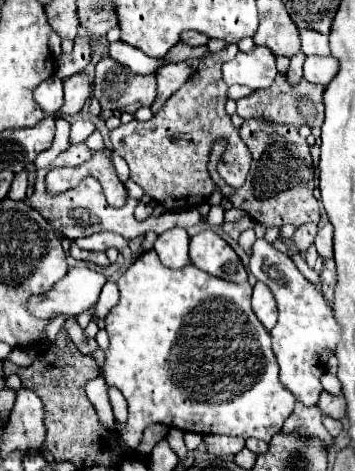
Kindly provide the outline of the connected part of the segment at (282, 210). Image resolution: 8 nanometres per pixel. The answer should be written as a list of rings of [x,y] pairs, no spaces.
[[[245,120],[241,126],[241,138],[247,148],[253,152],[251,172],[243,188],[231,188],[223,178],[217,182],[221,194],[231,200],[231,204],[243,212],[247,212],[253,220],[263,226],[285,226],[291,224],[295,228],[303,224],[319,224],[321,208],[313,196],[313,162],[309,154],[309,144],[305,138],[297,134],[295,128],[281,130],[279,126],[271,126],[263,120]]]

